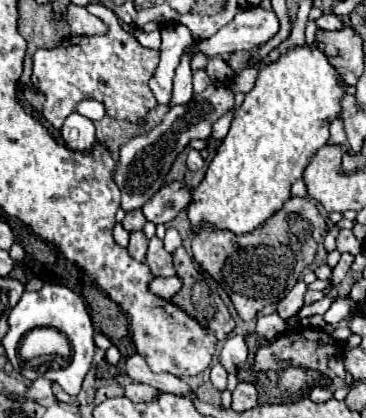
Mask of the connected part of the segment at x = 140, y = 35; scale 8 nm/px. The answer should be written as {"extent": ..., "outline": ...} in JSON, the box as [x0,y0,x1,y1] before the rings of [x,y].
{"extent":[136,30,160,48],"outline":[[[136,30],[136,40],[144,46],[144,48],[160,48],[160,32],[144,32],[144,30]]]}

